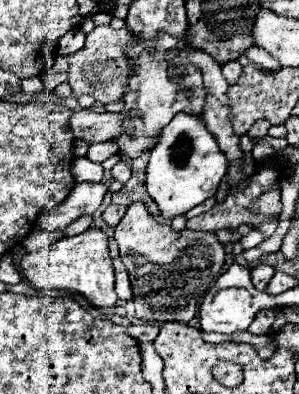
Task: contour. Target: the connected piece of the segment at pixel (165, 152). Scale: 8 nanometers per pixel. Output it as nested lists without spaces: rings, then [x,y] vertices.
[[[181,112],[167,124],[167,128],[163,128],[159,144],[151,150],[151,160],[147,166],[147,192],[155,200],[159,214],[165,220],[173,220],[207,198],[213,198],[225,172],[227,158],[219,150],[215,136],[209,134],[199,118]]]

